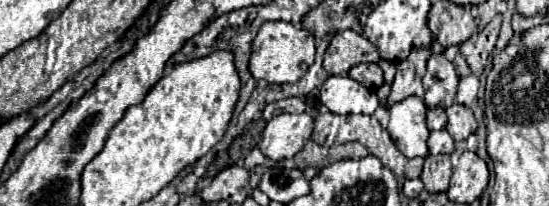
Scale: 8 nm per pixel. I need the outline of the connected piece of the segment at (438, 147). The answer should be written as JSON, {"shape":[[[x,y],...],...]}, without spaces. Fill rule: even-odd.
{"shape":[[[438,130],[438,132],[430,132],[428,138],[428,150],[430,154],[452,154],[454,152],[454,140],[446,130]]]}

